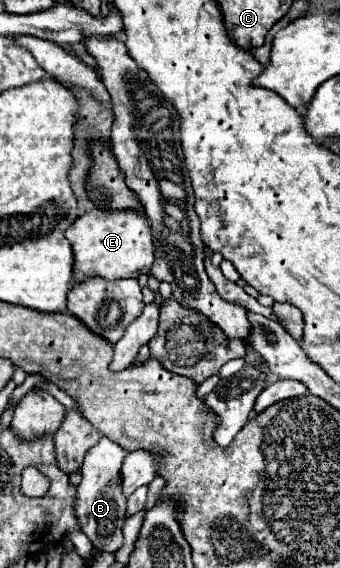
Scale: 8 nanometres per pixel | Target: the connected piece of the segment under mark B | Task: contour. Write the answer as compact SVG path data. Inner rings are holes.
M102 436L96 446L92 446L82 464L82 482L76 494L76 514L84 534L92 540L96 552L114 552L124 544L122 526L126 520L126 496L122 494L122 460L128 452Z

